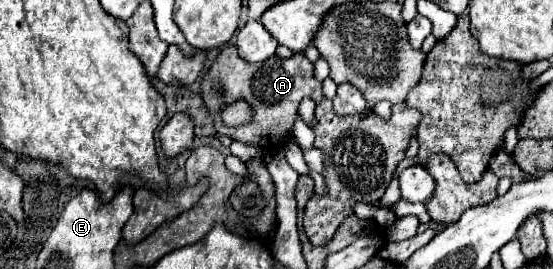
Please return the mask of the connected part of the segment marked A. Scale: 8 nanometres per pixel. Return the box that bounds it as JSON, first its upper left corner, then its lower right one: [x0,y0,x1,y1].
[201,44,323,154]

